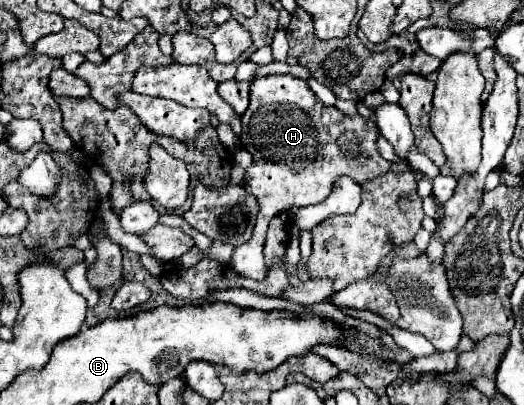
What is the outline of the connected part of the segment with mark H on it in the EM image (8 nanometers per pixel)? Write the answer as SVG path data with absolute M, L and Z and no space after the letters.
M268 75L252 81L250 105L242 115L240 145L252 155L254 165L246 169L242 185L258 199L260 213L252 239L234 249L230 265L236 273L256 281L266 277L262 249L270 219L278 211L322 203L330 195L334 181L342 175L362 183L388 173L390 163L378 151L378 129L374 121L352 117L352 131L358 133L362 145L358 159L340 153L336 139L344 131L344 113L340 113L336 107L324 105L306 85L306 81L292 75Z

